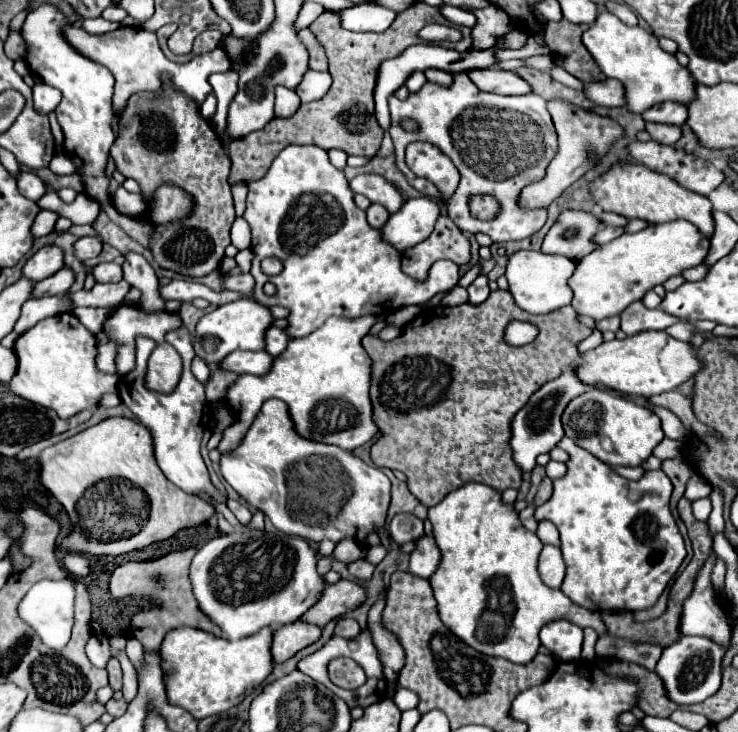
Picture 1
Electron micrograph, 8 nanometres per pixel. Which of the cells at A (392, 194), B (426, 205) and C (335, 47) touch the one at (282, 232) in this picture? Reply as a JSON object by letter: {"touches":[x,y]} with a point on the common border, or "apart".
{"A":{"touches":[350,187]},"B":{"touches":[389,242]},"C":{"touches":[281,151]}}

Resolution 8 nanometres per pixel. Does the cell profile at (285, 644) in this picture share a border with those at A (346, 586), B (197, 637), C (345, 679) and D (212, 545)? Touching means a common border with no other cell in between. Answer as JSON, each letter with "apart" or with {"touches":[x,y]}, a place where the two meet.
{"A":{"touches":[311,623]},"B":{"touches":[271,646]},"C":"apart","D":{"touches":[287,623]}}

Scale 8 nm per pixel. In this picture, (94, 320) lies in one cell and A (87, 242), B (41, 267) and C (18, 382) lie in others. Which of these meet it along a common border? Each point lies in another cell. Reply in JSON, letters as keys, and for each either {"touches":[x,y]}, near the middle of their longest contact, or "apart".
{"A":"apart","B":"apart","C":{"touches":[82,323]}}

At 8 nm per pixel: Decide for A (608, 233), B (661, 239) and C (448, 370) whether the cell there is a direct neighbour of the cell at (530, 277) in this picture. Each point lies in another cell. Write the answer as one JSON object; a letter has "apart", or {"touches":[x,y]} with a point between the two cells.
{"A":"apart","B":{"touches":[569,284]},"C":{"touches":[529,311]}}

